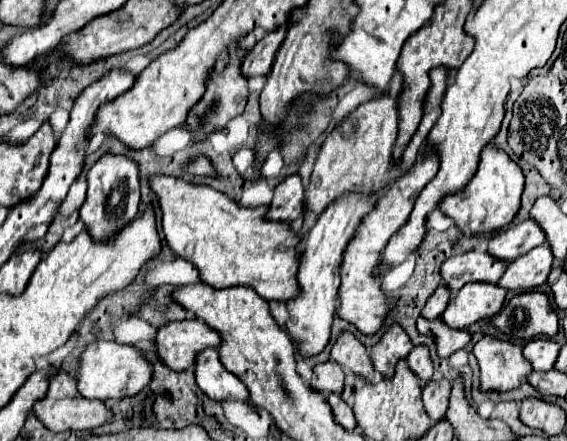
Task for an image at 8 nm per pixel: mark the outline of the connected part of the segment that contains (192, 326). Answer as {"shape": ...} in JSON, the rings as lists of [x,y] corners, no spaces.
{"shape":[[[171,321],[157,329],[155,353],[173,371],[193,367],[195,355],[207,347],[219,347],[221,337],[203,321]]]}

